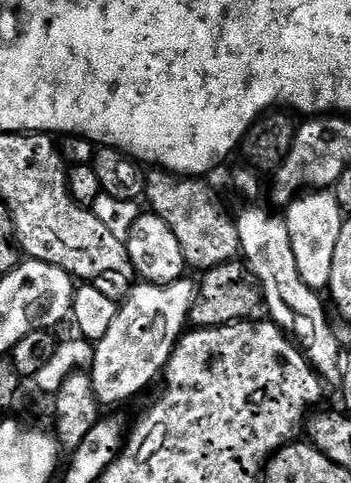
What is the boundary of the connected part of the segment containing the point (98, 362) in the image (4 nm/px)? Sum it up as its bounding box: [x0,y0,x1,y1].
[88,280,198,406]

